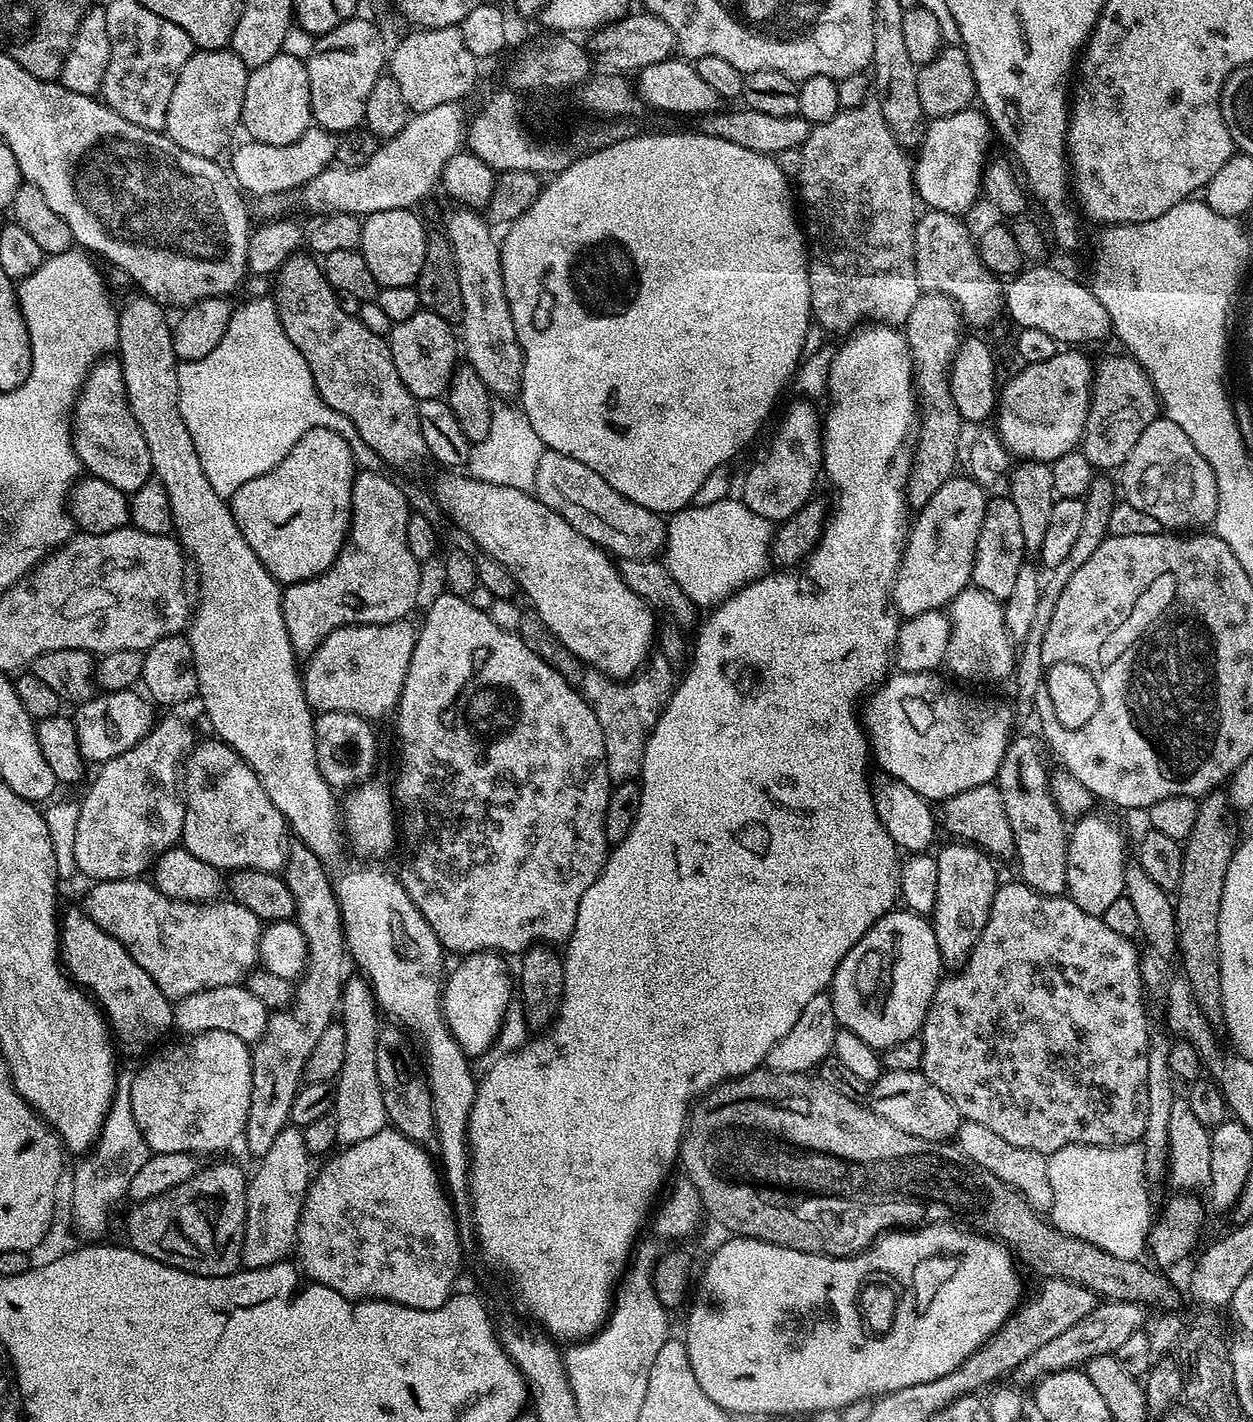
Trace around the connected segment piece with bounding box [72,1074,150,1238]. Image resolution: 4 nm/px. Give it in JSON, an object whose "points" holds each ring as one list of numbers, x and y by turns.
{"points":[[131,1075,116,1077,116,1093,112,1095,112,1105,108,1117,96,1139,94,1147,83,1157,72,1176,72,1224,84,1238,100,1238,108,1228,108,1211,121,1199,127,1197,128,1187,134,1174,146,1162,150,1149,142,1130,135,1121,134,1106,130,1106]]}

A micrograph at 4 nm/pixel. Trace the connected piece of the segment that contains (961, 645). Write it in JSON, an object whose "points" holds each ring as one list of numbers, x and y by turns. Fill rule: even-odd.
{"points":[[969,586,954,598,950,605,952,633,950,646,946,650,946,668,949,668,955,679,973,680,976,684,992,684,995,680,1004,680,1013,675,1018,659,1014,639,1008,632,1004,617,1004,604,995,600,975,586]]}

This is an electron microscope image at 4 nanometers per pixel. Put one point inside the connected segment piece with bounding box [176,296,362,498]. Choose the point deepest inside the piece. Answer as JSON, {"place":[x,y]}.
{"place":[247,404]}

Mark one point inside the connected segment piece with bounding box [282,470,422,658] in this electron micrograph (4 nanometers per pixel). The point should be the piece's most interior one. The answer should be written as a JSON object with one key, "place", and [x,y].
{"place":[375,580]}

